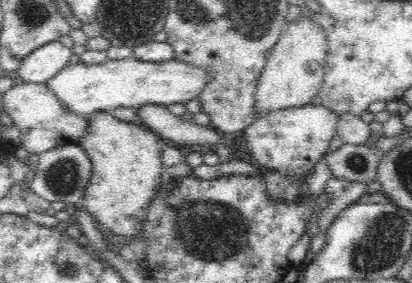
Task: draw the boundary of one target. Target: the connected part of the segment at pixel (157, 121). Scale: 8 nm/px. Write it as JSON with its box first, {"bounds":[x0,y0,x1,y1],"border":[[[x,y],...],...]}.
{"bounds":[136,105,235,145],"border":[[[148,105],[136,110],[137,122],[159,136],[166,144],[177,145],[235,145],[232,136],[220,135],[212,126],[179,118],[166,106]]]}

